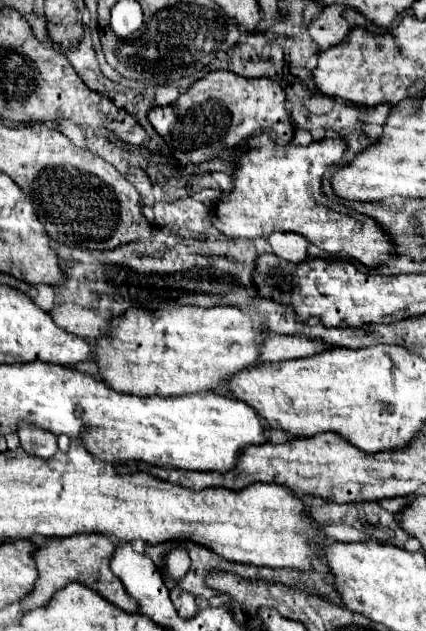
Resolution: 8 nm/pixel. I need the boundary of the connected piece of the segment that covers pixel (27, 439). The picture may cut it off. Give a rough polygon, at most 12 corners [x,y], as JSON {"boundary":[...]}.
{"boundary":[[21,424],[21,448],[31,456],[53,458],[57,438]]}

